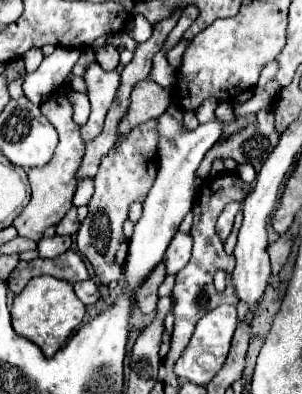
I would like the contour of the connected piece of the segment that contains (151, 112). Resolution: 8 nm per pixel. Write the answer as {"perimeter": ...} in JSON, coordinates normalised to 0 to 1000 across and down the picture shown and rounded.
{"perimeter":[[[470,203],[444,218],[437,228],[437,264],[424,289],[397,305],[391,320],[391,345],[424,340],[424,330],[437,330],[437,320],[457,320],[483,305],[523,299],[530,289],[550,284],[550,274],[563,269],[563,234],[543,228],[536,218],[523,218],[517,208]]]}

